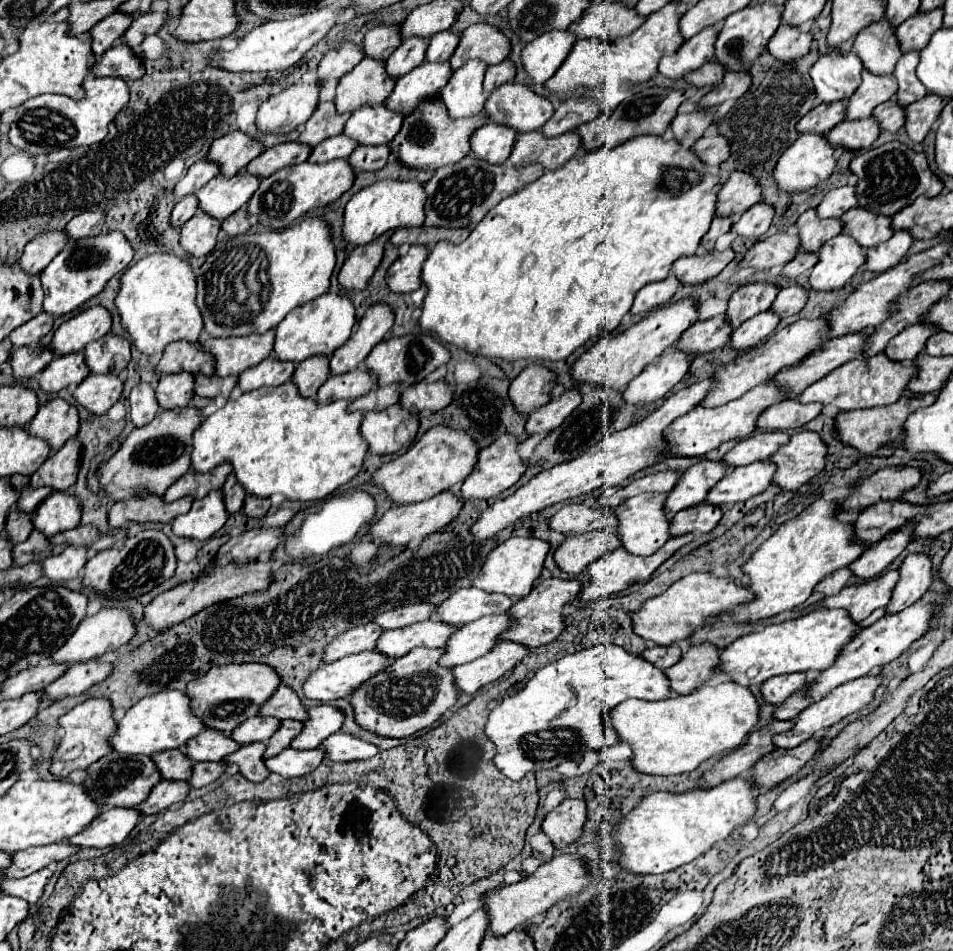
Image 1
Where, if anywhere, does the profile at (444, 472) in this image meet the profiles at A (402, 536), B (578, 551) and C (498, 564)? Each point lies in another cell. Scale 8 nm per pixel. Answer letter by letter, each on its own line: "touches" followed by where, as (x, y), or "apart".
A: touches (425, 498)
B: apart
C: apart

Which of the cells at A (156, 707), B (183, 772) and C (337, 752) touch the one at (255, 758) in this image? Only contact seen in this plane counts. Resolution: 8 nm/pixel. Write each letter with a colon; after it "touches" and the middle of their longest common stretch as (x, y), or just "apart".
A: apart
B: apart
C: apart

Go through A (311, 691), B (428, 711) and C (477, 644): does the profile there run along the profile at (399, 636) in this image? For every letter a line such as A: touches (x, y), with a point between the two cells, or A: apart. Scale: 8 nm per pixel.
A: touches (384, 654)
B: touches (418, 647)
C: touches (448, 638)

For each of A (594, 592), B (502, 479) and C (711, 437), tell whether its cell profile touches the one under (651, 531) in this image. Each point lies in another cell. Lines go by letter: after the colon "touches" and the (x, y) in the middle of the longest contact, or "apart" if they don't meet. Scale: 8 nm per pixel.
A: touches (643, 556)
B: apart
C: apart

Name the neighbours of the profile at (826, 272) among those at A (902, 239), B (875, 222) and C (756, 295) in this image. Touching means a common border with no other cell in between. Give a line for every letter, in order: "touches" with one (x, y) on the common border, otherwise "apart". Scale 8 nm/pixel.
A: touches (865, 258)
B: touches (854, 240)
C: apart

